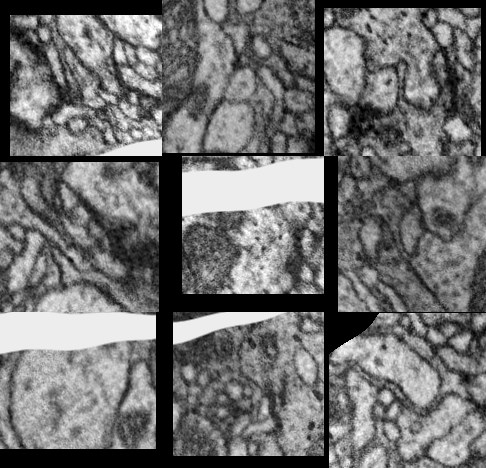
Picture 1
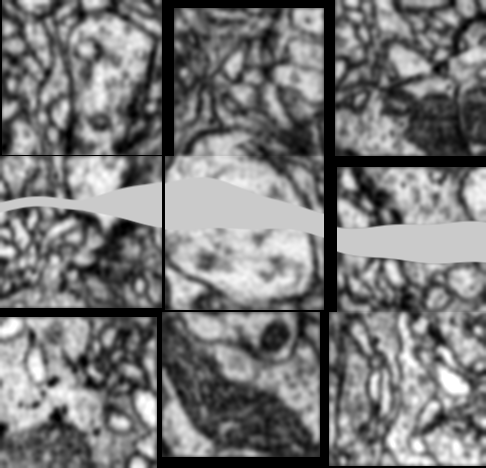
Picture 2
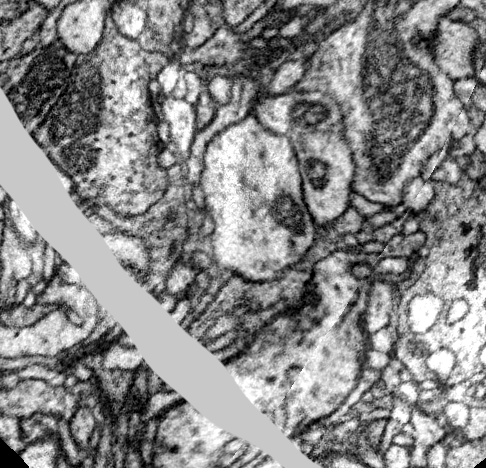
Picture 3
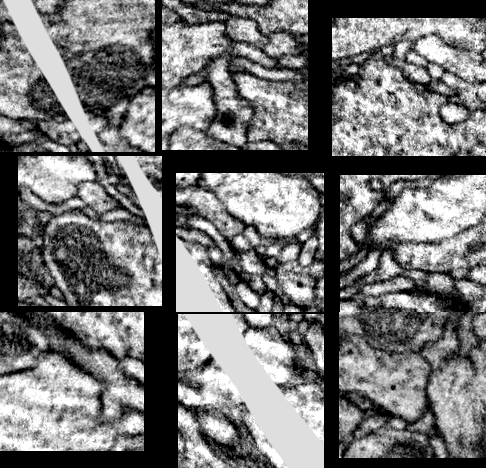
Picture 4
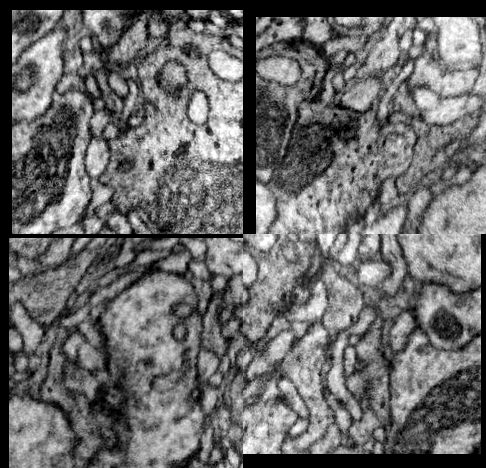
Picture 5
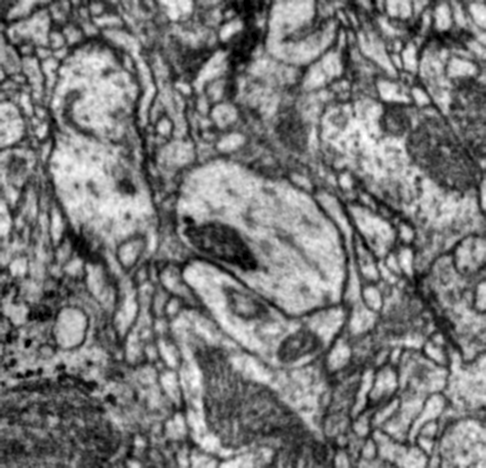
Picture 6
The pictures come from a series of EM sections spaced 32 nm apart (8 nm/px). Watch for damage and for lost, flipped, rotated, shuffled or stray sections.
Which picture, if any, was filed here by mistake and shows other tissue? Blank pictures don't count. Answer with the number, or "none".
4

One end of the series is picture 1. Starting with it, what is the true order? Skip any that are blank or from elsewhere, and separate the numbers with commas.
1, 2, 5, 3, 6

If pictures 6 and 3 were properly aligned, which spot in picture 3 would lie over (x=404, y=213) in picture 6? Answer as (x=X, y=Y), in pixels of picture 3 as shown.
(x=145, y=100)

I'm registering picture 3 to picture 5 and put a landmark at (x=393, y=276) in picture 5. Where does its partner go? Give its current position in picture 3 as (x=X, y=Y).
(x=237, y=105)

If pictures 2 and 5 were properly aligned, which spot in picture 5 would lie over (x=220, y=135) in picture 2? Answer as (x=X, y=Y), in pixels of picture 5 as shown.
(x=41, y=403)

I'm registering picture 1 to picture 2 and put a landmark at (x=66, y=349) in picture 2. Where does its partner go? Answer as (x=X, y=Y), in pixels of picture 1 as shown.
(x=276, y=374)

